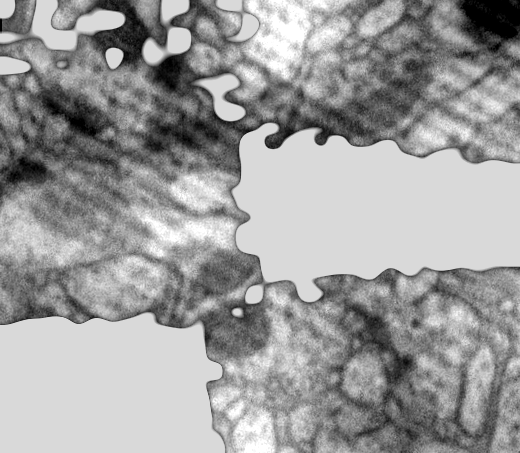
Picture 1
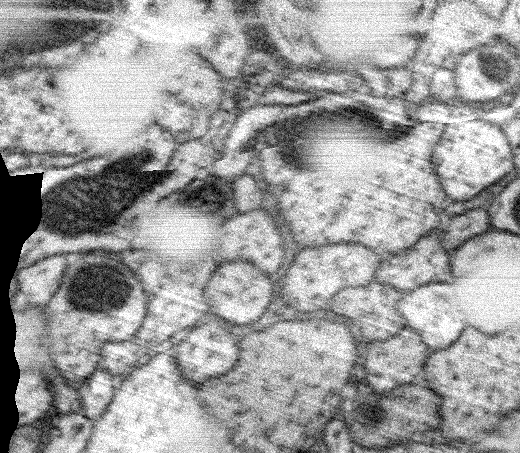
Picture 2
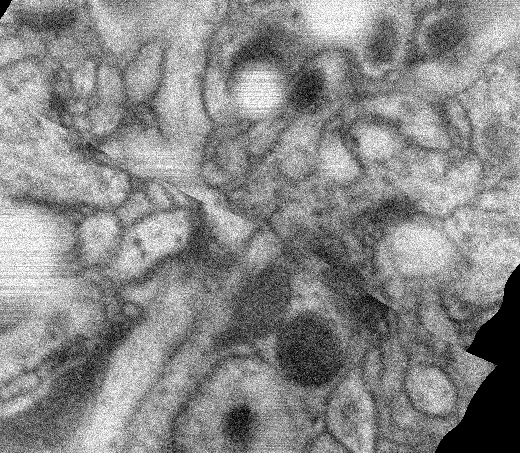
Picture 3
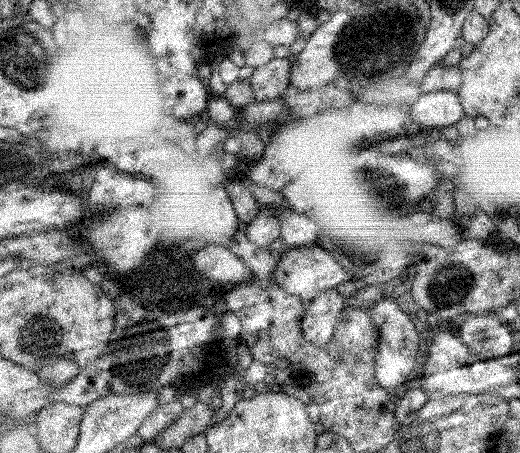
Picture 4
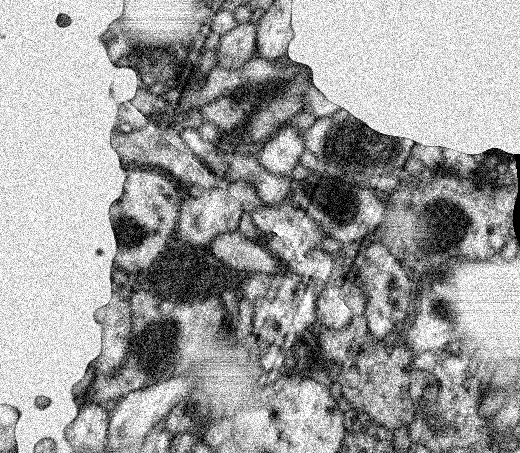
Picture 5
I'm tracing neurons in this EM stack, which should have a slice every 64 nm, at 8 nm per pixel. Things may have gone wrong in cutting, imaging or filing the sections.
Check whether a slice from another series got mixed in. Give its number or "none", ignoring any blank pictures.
2

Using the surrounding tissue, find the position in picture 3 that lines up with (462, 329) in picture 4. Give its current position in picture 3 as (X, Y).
(422, 50)

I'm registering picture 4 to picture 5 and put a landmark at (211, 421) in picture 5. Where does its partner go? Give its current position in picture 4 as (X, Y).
(185, 432)

